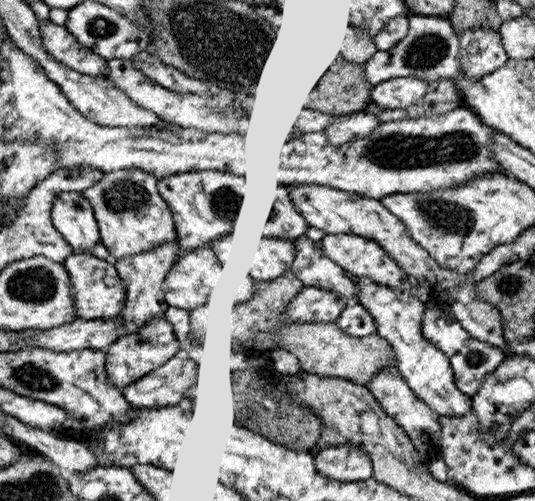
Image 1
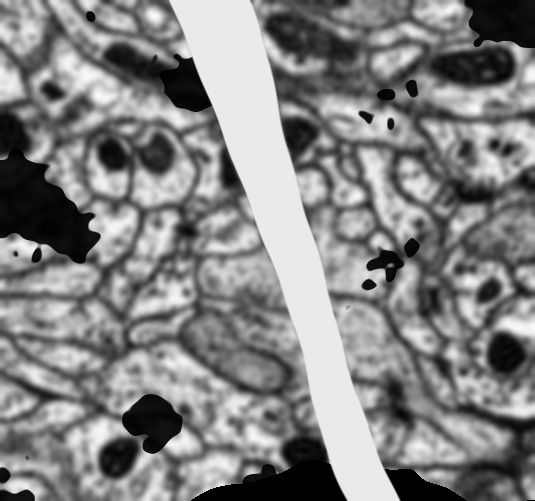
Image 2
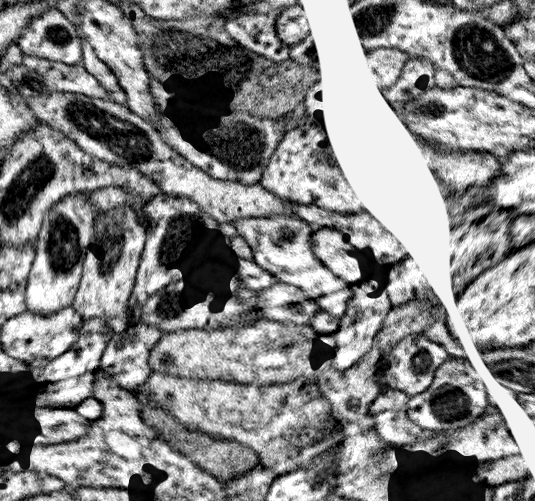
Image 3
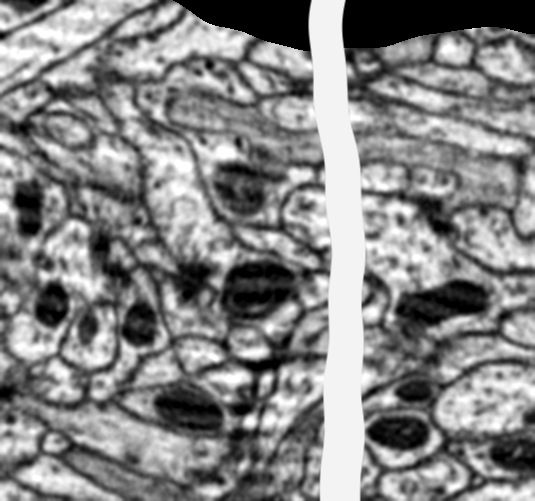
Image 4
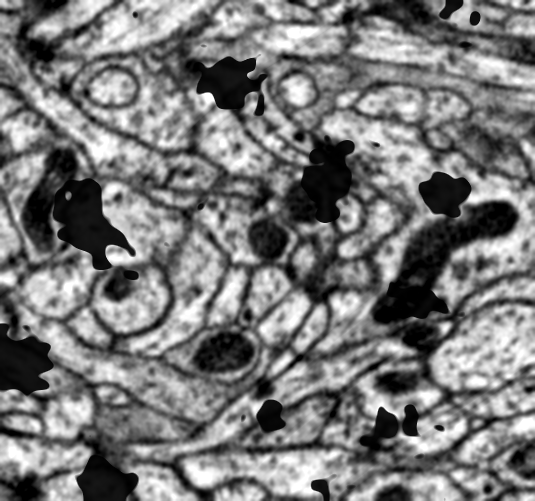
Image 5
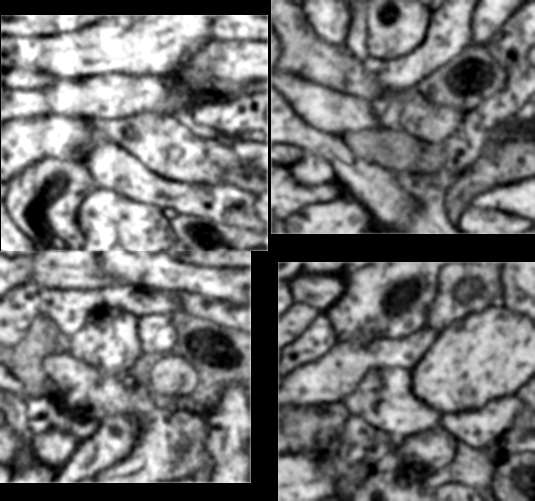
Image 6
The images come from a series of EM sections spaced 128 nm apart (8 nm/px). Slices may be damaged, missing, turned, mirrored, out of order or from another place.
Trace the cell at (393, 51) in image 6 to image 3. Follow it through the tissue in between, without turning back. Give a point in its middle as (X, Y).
(108, 277)

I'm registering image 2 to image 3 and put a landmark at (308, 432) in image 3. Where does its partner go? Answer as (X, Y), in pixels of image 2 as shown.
(361, 348)

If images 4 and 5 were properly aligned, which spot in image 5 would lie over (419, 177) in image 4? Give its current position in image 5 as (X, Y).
(426, 101)

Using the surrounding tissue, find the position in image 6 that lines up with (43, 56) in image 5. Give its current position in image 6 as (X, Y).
(34, 57)

